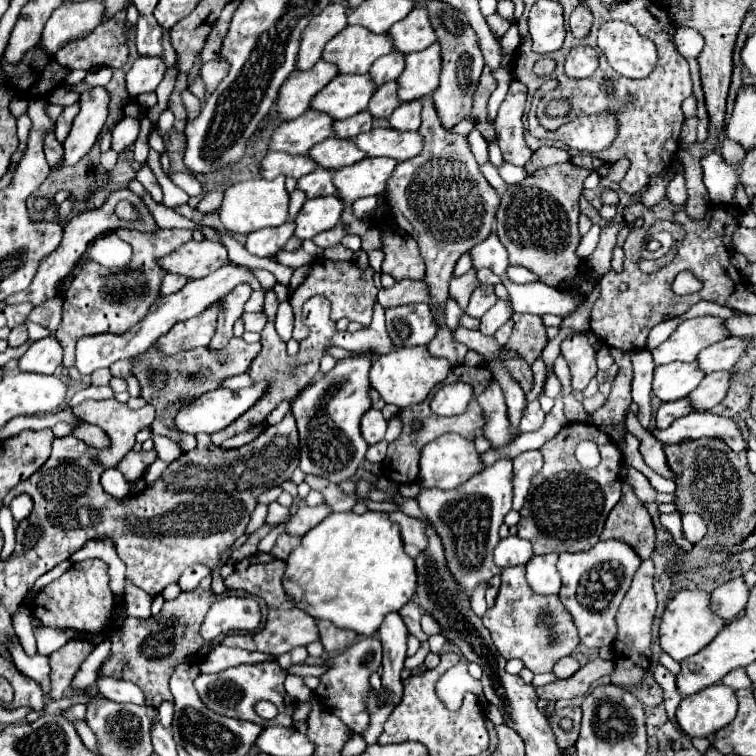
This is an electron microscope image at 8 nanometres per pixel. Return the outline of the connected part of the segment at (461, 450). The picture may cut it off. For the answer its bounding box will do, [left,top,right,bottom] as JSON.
[419,434,481,490]

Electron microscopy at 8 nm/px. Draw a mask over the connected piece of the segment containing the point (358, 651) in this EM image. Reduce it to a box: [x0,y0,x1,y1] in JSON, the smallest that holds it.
[315,638,381,734]

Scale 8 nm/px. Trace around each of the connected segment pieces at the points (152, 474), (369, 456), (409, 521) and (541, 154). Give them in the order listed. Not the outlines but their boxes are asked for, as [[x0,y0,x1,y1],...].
[[145,460,167,484],[366,442,387,463],[389,510,427,558],[525,146,570,176]]

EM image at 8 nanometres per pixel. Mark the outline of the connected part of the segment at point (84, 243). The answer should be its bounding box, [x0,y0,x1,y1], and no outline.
[5,190,159,306]

